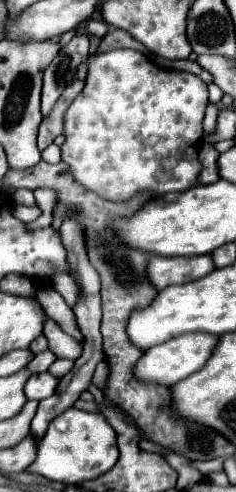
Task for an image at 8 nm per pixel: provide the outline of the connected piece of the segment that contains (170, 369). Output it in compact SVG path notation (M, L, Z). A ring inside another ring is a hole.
M181 335L181 337L169 339L165 343L159 343L159 345L147 349L143 353L143 357L139 359L139 363L135 363L133 375L141 383L157 383L157 385L171 387L173 383L179 383L181 379L199 371L207 363L215 343L217 343L217 339L213 339L213 335Z

